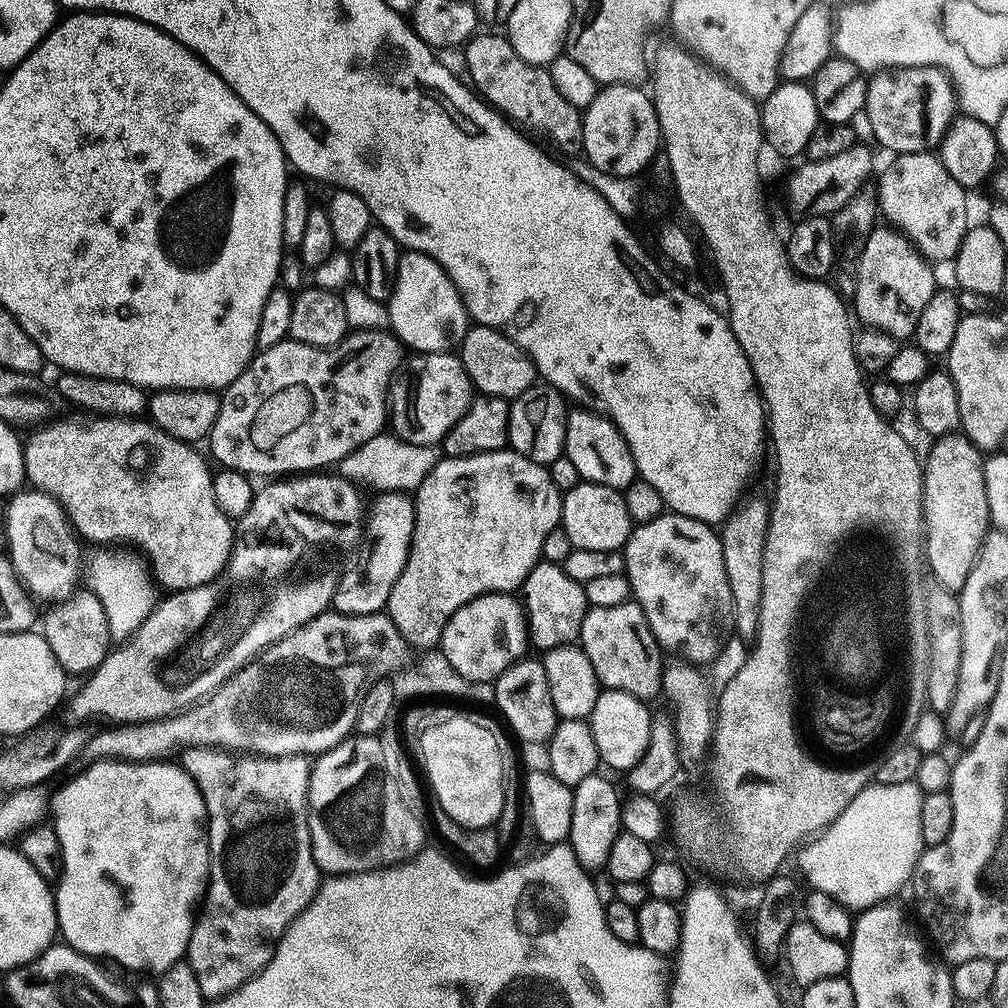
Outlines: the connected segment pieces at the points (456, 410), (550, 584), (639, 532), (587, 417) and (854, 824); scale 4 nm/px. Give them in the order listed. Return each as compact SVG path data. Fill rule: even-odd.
M451 351L430 352L423 357L424 365L420 368L420 377L412 388L412 401L393 399L391 411L404 412L408 408L409 420L400 424L399 435L410 444L426 444L436 446L443 441L444 436L466 414L474 399L472 379L466 374L459 355Z
M541 562L530 570L522 585L524 615L528 621L528 639L533 649L547 650L580 639L582 618L589 610L583 583L574 581L559 564Z
M665 514L645 524L635 525L622 553L632 596L635 603L642 606L646 622L659 644L665 649L677 648L681 657L692 662L714 659L723 650L728 635L734 632L734 598L726 578L720 532L713 525L694 518Z
M575 407L569 411L564 455L570 458L570 462L574 462L581 481L623 490L638 476L632 451L615 421L599 411L596 412L591 412L588 408Z
M873 782L852 797L844 810L840 824L813 847L799 850L798 857L804 864L816 864L808 872L812 880L824 872L822 891L842 902L850 910L863 910L887 901L899 893L912 879L925 847L922 838L920 807L922 793L914 782L902 786L886 786Z

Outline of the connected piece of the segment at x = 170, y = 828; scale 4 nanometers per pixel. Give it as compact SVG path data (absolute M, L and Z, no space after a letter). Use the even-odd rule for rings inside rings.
M100 758L92 762L85 772L80 772L73 780L66 781L52 796L50 823L58 834L62 869L54 884L59 935L75 952L99 958L101 961L113 960L114 963L121 964L132 972L163 974L170 966L185 959L188 943L192 937L194 917L197 915L198 905L208 891L208 877L212 870L212 851L208 849L208 811L202 794L190 778L190 774L186 774L179 763L168 763L170 762L133 762L119 758Z

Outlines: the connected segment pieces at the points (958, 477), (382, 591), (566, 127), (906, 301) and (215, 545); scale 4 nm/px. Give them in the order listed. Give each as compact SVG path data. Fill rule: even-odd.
M963 434L941 436L924 465L924 524L927 528L928 566L933 581L945 593L958 594L990 531L984 461L979 448Z
M382 492L381 500L377 502L372 513L366 516L366 532L372 535L372 549L368 552L368 565L364 568L364 577L361 580L345 579L340 589L334 594L332 608L343 616L374 616L383 613L388 606L390 592L394 590L394 582L402 574L408 561L408 552L412 549L412 535L416 521L416 506L411 495L402 492Z
M477 34L463 45L463 52L471 87L497 112L525 129L533 128L534 131L541 132L546 139L552 140L554 147L561 148L564 152L579 153L583 149L584 118L581 109L570 106L570 102L558 94L554 78L550 78L547 67L526 62L526 58L514 50L504 34Z
M881 226L873 227L872 231L867 233L863 237L864 240L864 249L860 252L860 277L856 280L856 308L854 304L854 312L860 315L860 324L867 326L869 328L882 328L890 333L891 336L895 336L897 338L905 338L904 336L908 336L908 338L915 337L916 327L918 326L918 318L922 318L922 310L926 307L926 302L930 302L930 298L933 294L938 291L938 284L936 284L936 276L932 273L933 265L924 256L923 252L920 252L919 249L916 248L916 245L912 243L908 239L908 237L904 234L904 232L897 230L892 226L885 226L886 228L880 228Z
M98 415L84 419L88 420L80 421L76 416L68 416L65 420L49 419L47 422L33 427L29 431L32 433L29 434L28 440L26 436L22 444L24 449L24 475L27 483L33 489L43 489L43 491L55 496L60 504L63 505L64 511L71 517L73 527L85 541L93 540L96 544L116 544L121 540L124 544L137 544L148 555L148 560L152 563L152 572L156 575L157 582L162 587L168 588L164 590L185 592L187 588L198 588L203 584L211 583L220 574L220 571L228 566L228 559L232 557L234 524L226 514L222 514L218 502L214 502L214 486L212 485L214 472L213 469L208 469L209 461L207 459L205 459L206 461L199 460L196 457L195 450L192 449L195 447L189 441L179 440L170 434L166 434L156 424L152 423L151 419L133 418L131 416ZM164 460L184 460L184 464L174 465L171 472L164 465Z

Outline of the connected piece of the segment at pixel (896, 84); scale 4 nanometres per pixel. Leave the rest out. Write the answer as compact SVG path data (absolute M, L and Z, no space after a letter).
M942 68L882 70L868 80L864 112L872 132L892 154L932 152L939 149L958 112L958 96Z

